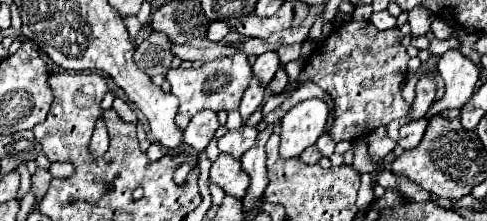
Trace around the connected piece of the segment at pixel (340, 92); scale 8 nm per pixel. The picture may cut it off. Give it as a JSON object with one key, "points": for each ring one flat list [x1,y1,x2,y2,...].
{"points":[[351,21,347,25,339,25,333,29,331,37,317,45,313,55,309,57,309,63,305,65,301,77,315,77,317,85,323,87,335,101,335,121,329,129,329,135,335,143,339,141,355,141,369,135,375,127,387,125,393,119,401,119,407,115,409,103,401,97,401,85,407,75,407,61,409,55,405,47,401,45,401,31,399,27,379,31,371,21]]}

